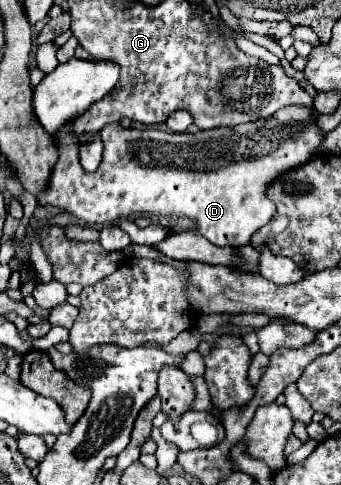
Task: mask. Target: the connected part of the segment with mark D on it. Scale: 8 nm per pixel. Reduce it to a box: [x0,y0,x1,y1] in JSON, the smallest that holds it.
[37,105,325,247]

